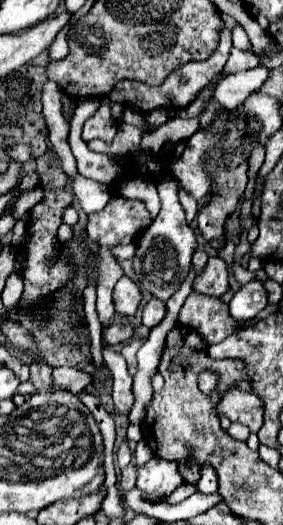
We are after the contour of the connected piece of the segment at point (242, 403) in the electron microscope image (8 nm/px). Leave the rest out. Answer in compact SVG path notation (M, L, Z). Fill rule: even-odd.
M237 388L229 390L217 404L219 414L225 414L231 422L247 424L251 432L259 432L259 428L263 426L263 410L265 404L261 398L257 398L257 394Z

